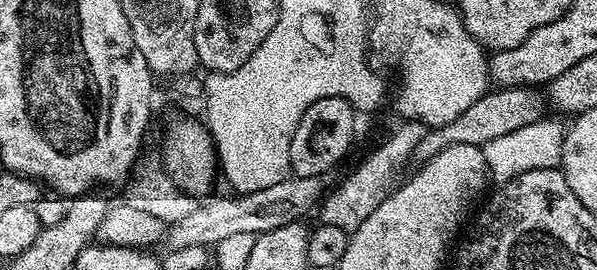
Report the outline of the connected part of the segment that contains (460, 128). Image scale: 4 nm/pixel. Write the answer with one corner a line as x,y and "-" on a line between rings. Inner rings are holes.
505,86
502,88
488,89
487,93
473,104
473,108
467,108
457,120
449,120
449,124
437,126
426,131
424,138
417,144
414,157
420,163
429,161
439,152
445,152
453,144
473,144
483,147
500,136
506,136
517,128
525,128
525,124
533,124
544,117
545,98
534,86

